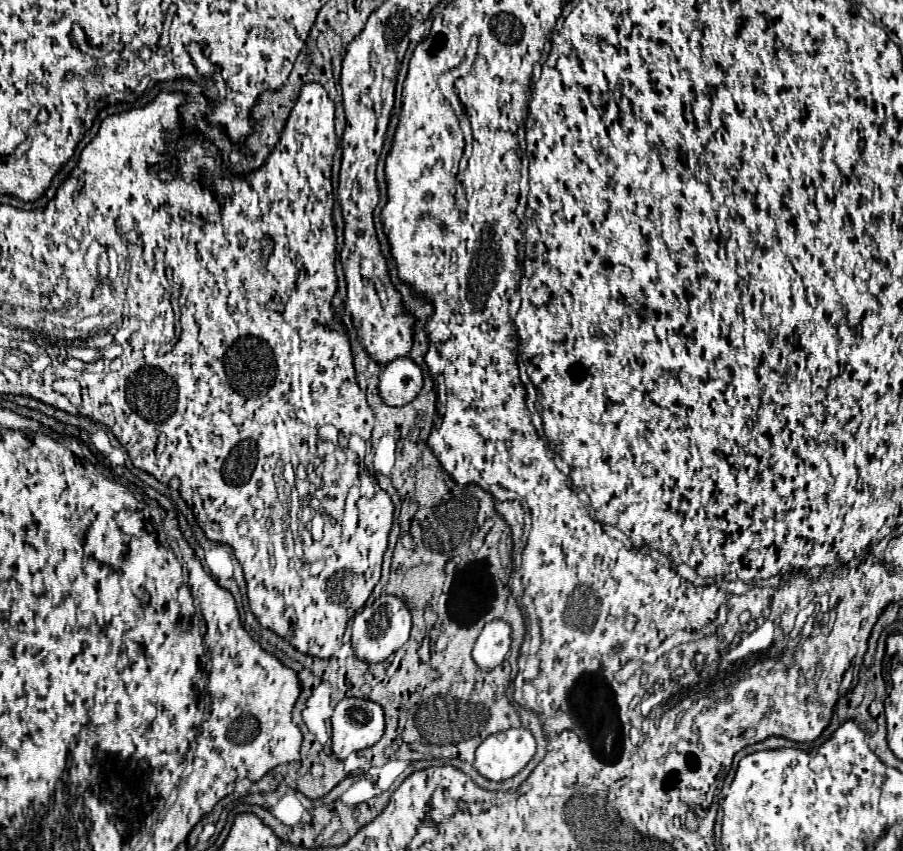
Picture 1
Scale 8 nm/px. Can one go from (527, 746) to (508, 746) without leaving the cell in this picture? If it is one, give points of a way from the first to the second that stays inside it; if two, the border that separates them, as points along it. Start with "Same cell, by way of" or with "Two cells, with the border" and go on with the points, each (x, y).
Same cell, by way of (517, 748)

